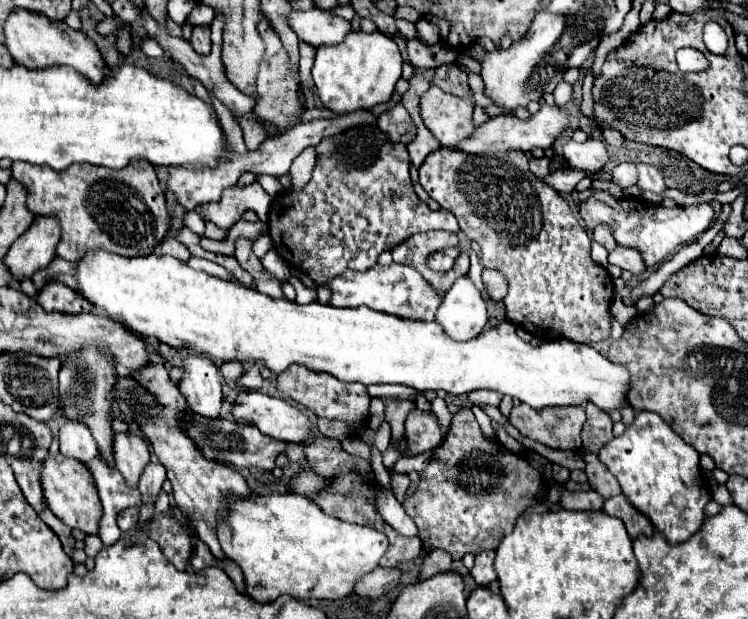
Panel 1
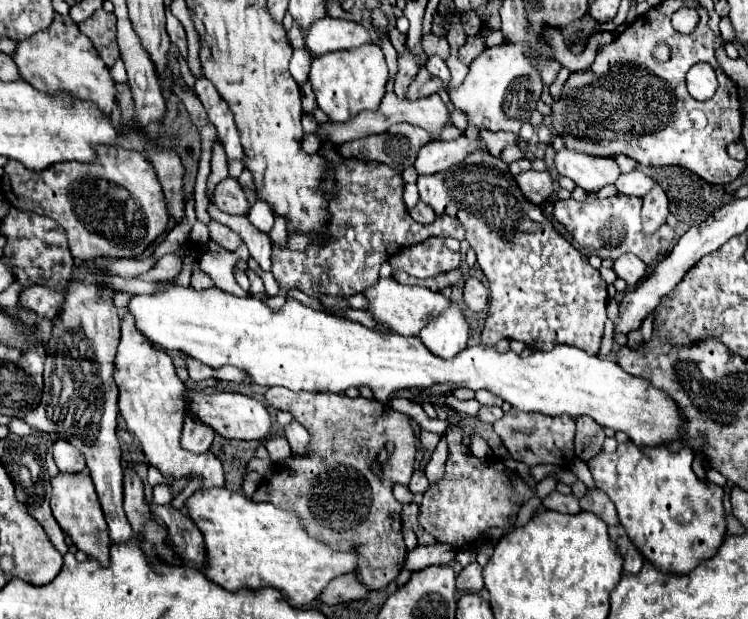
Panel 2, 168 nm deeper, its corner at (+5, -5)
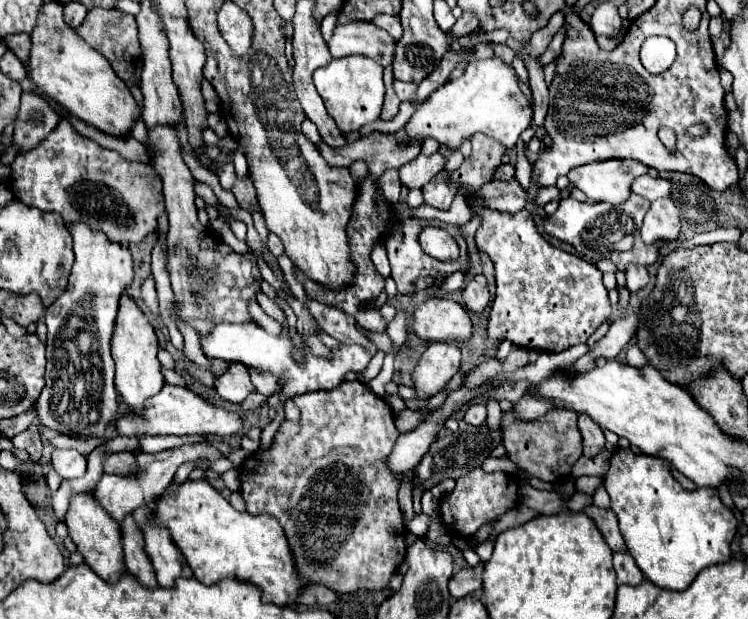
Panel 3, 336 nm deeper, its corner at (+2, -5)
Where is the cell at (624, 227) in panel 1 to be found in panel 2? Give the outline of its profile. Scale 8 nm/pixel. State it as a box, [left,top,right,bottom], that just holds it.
[553,194,675,266]

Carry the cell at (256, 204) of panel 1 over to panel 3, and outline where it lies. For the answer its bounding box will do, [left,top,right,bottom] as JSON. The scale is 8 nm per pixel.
[220,162,236,190]

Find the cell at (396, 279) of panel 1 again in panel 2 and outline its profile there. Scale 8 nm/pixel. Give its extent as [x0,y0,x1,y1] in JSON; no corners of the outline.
[363,278,449,336]

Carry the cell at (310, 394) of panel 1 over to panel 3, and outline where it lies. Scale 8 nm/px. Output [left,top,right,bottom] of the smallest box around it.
[238,380,408,594]

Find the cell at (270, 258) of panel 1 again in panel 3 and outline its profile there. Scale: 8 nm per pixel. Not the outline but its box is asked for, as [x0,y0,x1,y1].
[370,332,392,354]

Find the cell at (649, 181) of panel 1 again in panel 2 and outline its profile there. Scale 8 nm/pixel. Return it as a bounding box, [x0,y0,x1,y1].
[641,186,669,234]

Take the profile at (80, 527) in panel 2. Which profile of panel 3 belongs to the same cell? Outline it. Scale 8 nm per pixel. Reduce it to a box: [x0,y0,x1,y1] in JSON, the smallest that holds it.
[64,492,126,584]

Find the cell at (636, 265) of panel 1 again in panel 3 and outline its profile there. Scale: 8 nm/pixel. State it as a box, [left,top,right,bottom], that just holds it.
[626,266,648,292]

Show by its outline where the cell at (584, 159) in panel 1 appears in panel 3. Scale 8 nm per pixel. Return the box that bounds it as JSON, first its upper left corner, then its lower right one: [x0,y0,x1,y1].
[568,158,648,204]

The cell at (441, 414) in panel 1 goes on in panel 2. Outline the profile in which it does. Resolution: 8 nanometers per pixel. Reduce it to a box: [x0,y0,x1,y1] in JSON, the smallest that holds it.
[425,437,447,482]

